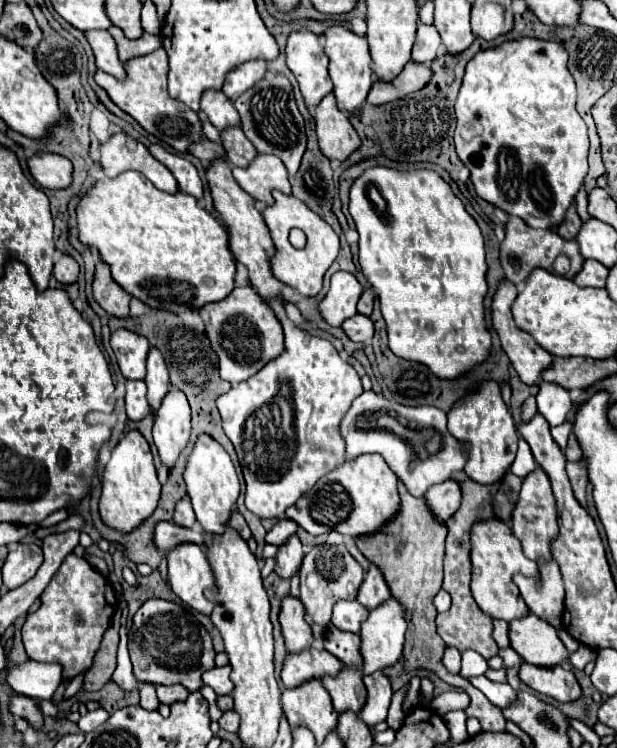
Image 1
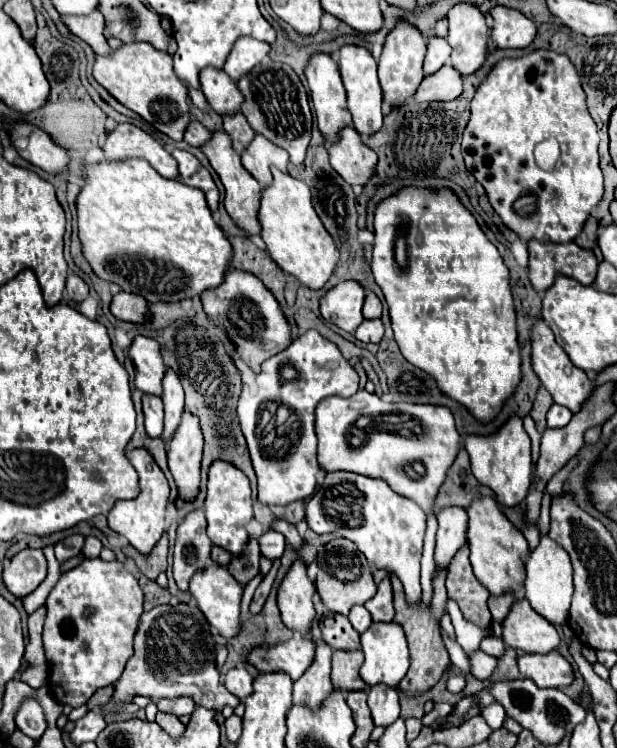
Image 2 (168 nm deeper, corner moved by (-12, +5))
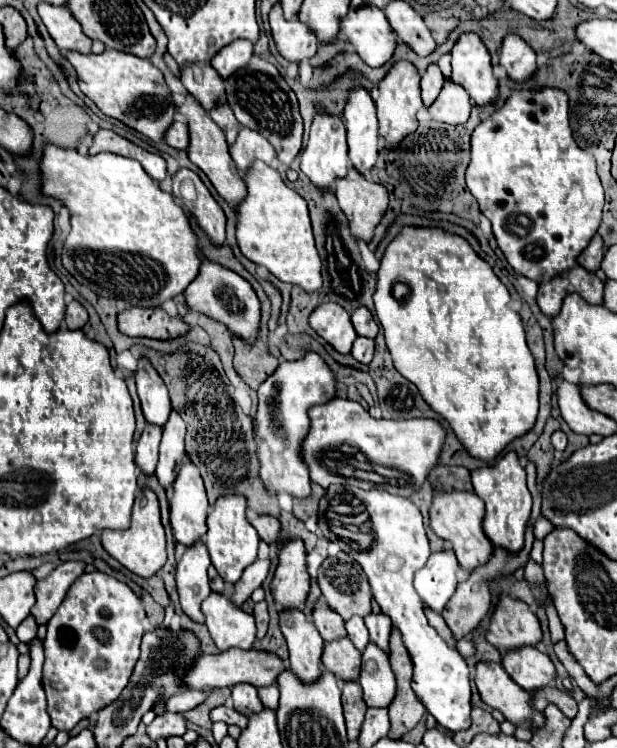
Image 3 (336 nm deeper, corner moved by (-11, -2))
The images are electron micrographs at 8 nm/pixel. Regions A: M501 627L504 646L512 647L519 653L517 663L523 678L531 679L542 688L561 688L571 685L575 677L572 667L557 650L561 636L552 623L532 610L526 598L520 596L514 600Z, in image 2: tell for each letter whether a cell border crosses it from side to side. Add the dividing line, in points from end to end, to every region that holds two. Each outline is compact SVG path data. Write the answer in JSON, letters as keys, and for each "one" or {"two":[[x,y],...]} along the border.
{"A":{"two":[[556,650],[543,653],[538,651],[519,653]]}}

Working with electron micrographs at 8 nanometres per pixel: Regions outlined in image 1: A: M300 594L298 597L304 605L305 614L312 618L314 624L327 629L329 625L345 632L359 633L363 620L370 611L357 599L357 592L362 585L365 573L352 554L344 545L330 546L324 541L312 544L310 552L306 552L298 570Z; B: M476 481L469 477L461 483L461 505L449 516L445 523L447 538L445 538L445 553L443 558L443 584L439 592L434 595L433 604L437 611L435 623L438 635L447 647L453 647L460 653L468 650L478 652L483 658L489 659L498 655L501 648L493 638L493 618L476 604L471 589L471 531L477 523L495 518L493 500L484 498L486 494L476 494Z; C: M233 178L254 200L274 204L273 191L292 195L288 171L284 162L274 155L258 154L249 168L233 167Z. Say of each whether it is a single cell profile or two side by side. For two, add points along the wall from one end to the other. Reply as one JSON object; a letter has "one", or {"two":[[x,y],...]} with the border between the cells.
{"A":{"two":[[356,599],[340,598],[332,606],[330,614],[331,624]]},"B":{"two":[[441,589],[450,597],[450,605],[443,612],[437,613]]},"C":"one"}

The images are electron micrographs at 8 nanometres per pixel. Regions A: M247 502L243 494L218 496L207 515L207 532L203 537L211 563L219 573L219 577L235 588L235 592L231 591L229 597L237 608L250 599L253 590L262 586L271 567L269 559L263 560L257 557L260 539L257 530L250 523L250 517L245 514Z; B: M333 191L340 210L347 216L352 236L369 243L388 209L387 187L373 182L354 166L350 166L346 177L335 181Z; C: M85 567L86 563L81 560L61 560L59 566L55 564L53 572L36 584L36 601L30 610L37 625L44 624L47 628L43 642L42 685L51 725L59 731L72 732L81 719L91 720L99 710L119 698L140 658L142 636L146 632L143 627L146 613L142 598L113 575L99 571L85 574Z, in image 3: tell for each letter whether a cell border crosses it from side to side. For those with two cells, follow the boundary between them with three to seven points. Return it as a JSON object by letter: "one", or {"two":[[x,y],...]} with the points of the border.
{"A":{"two":[[257,558],[243,570],[238,580],[231,584]]},"B":"one","C":{"two":[[83,572],[66,590],[46,625]]}}

